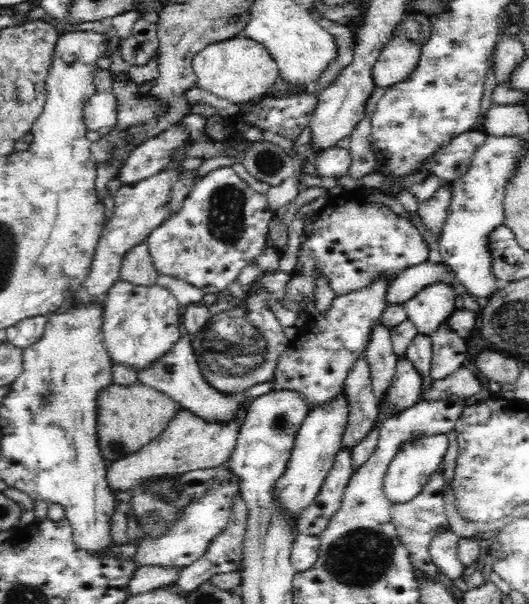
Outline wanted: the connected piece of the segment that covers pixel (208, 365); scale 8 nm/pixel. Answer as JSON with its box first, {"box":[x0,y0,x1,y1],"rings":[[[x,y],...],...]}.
{"box":[188,277,291,396],"rings":[[[258,277],[250,286],[250,289],[245,292],[240,306],[232,305],[232,308],[224,314],[212,317],[212,322],[202,332],[198,332],[194,336],[188,334],[192,341],[192,347],[197,351],[199,356],[199,366],[203,377],[218,392],[228,396],[242,394],[248,388],[274,378],[279,358],[288,350],[291,340],[286,338],[284,327],[280,325],[278,318],[276,318],[271,310],[270,300],[273,299],[274,295],[272,295],[272,292],[262,287],[262,277]]]}

